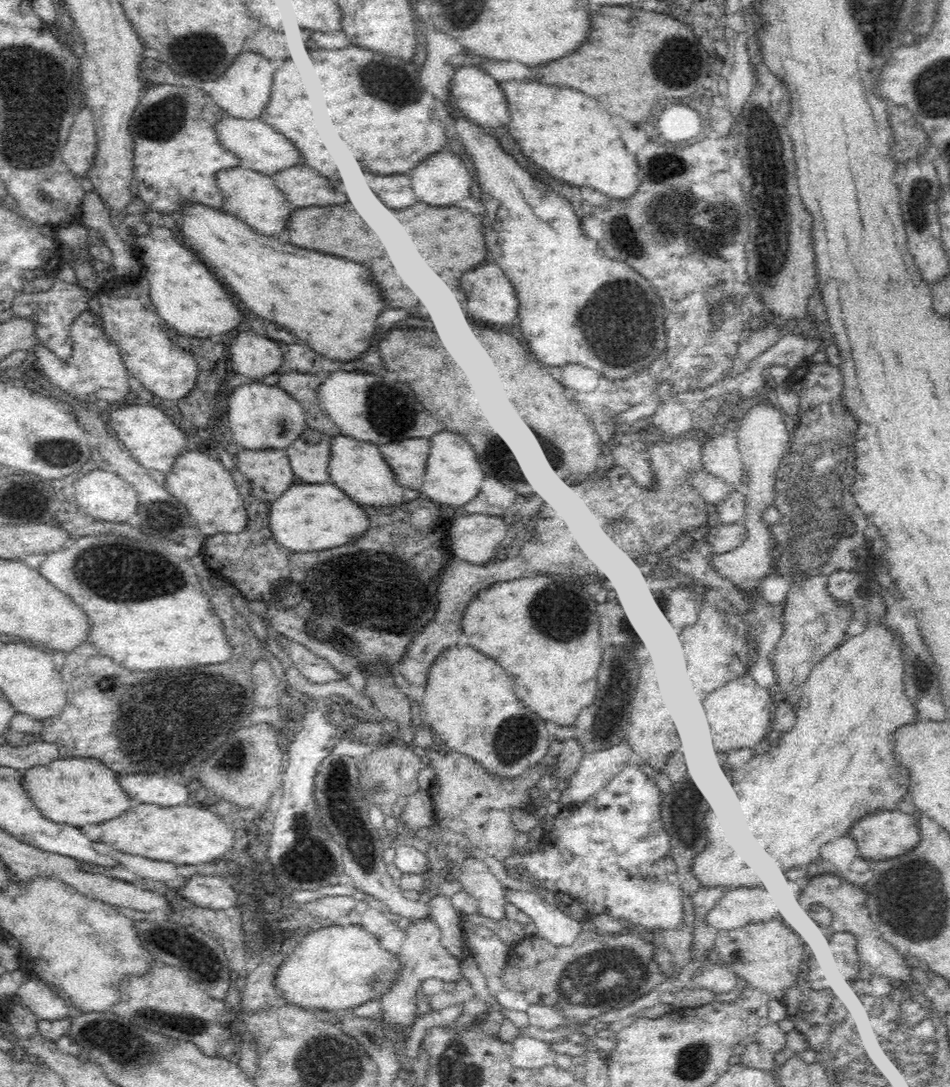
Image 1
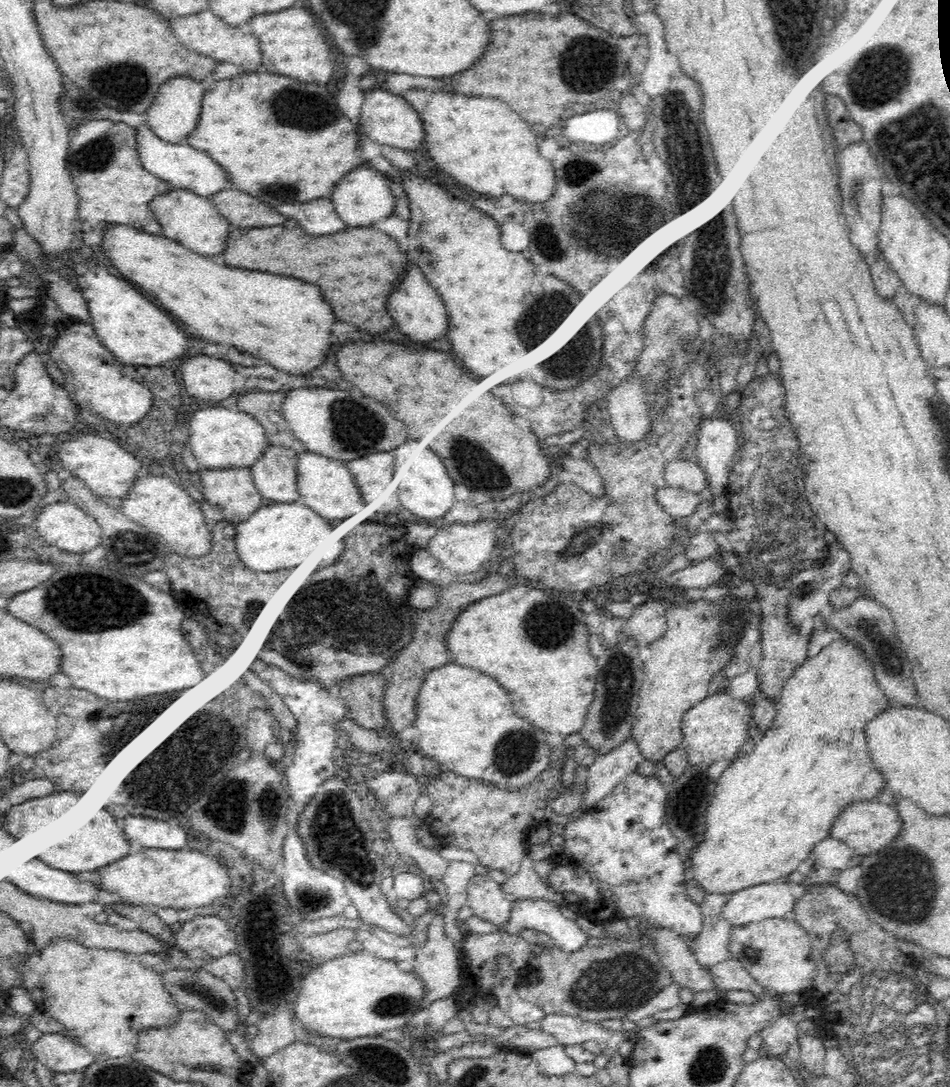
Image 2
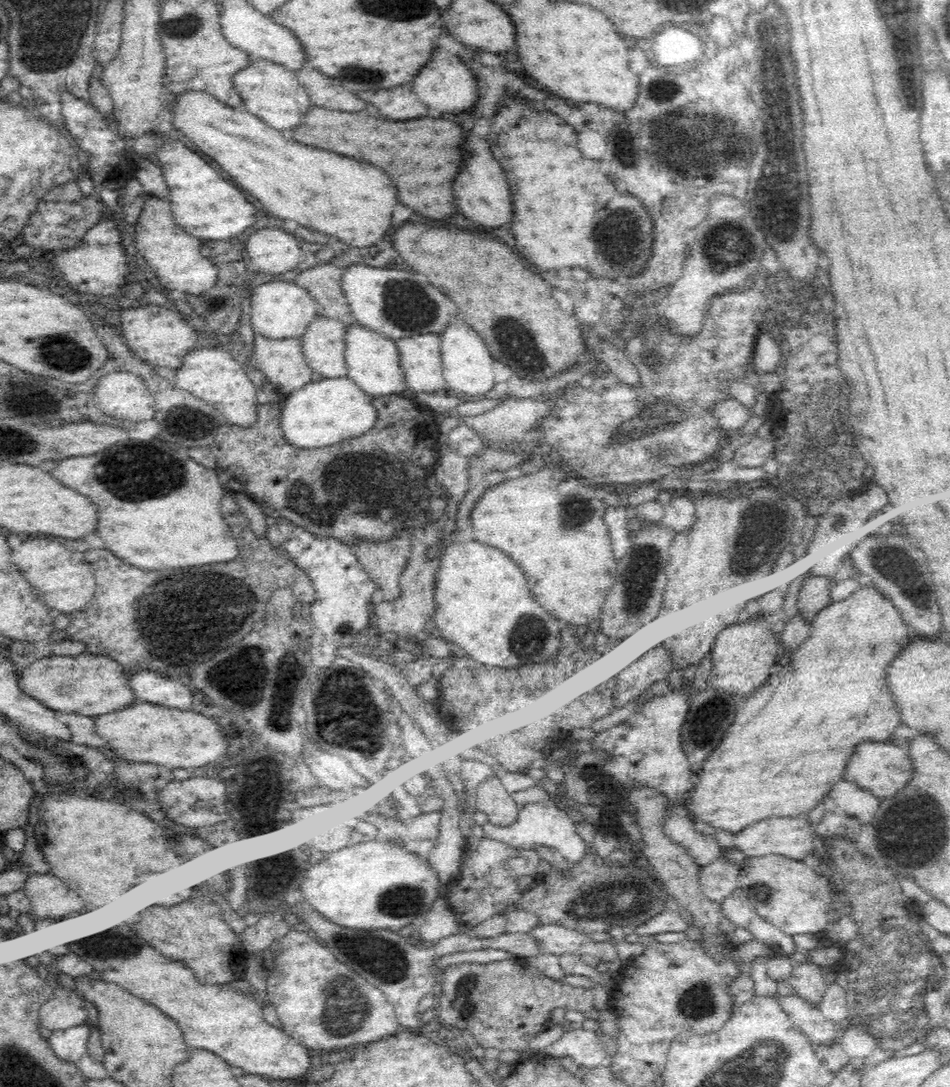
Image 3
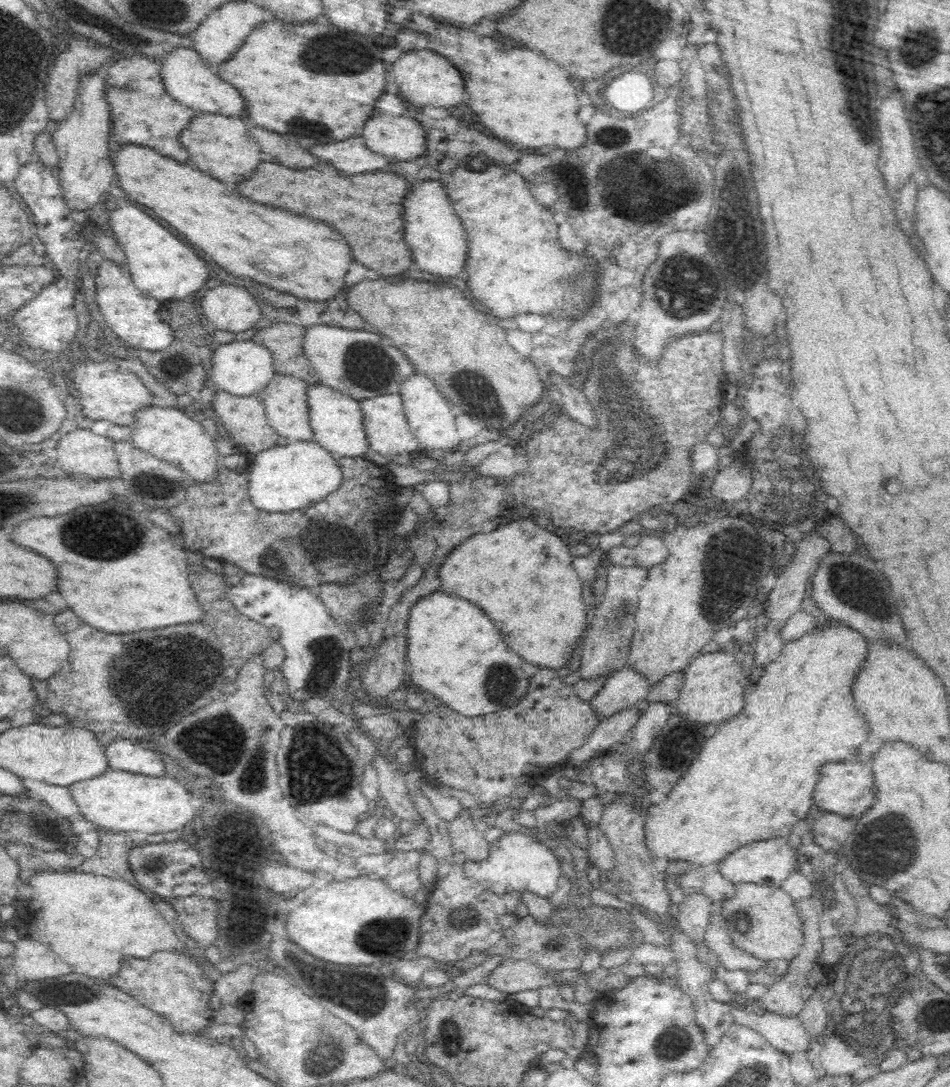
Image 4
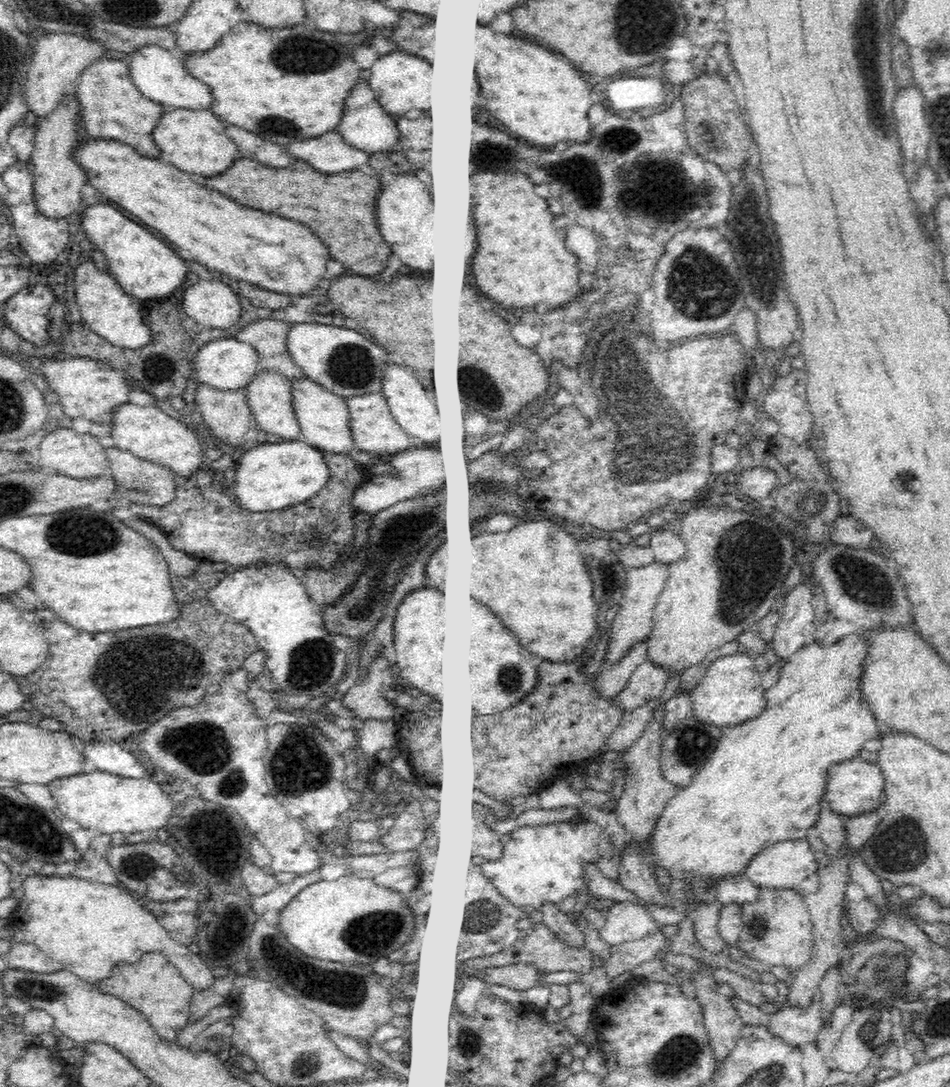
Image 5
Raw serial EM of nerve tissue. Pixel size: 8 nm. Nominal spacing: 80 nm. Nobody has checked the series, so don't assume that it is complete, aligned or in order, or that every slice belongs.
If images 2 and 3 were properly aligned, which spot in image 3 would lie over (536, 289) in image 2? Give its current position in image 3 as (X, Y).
(612, 198)

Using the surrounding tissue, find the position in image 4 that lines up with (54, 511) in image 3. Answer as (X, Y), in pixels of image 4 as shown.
(23, 575)

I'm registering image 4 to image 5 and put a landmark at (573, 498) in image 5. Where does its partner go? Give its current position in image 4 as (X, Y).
(559, 498)

